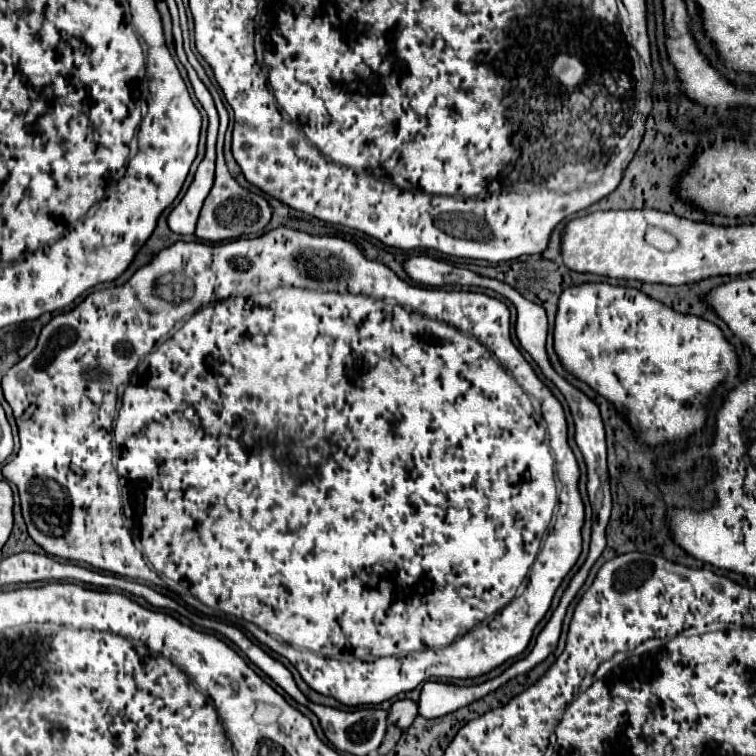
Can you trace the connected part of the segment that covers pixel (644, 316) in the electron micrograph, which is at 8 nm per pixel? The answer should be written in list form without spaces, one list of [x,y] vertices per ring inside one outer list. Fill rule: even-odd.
[[[584,283],[562,291],[554,327],[554,349],[562,365],[612,401],[640,431],[640,441],[650,447],[684,439],[704,427],[710,391],[722,379],[738,373],[738,357],[714,323],[694,315],[678,315],[636,289],[612,287],[608,283]]]

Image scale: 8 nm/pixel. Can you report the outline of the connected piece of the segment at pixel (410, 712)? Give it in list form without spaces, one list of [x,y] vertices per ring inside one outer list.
[[[400,699],[396,703],[392,703],[390,711],[388,711],[388,723],[400,727],[400,729],[408,729],[412,725],[412,721],[418,715],[418,705],[410,699]]]

